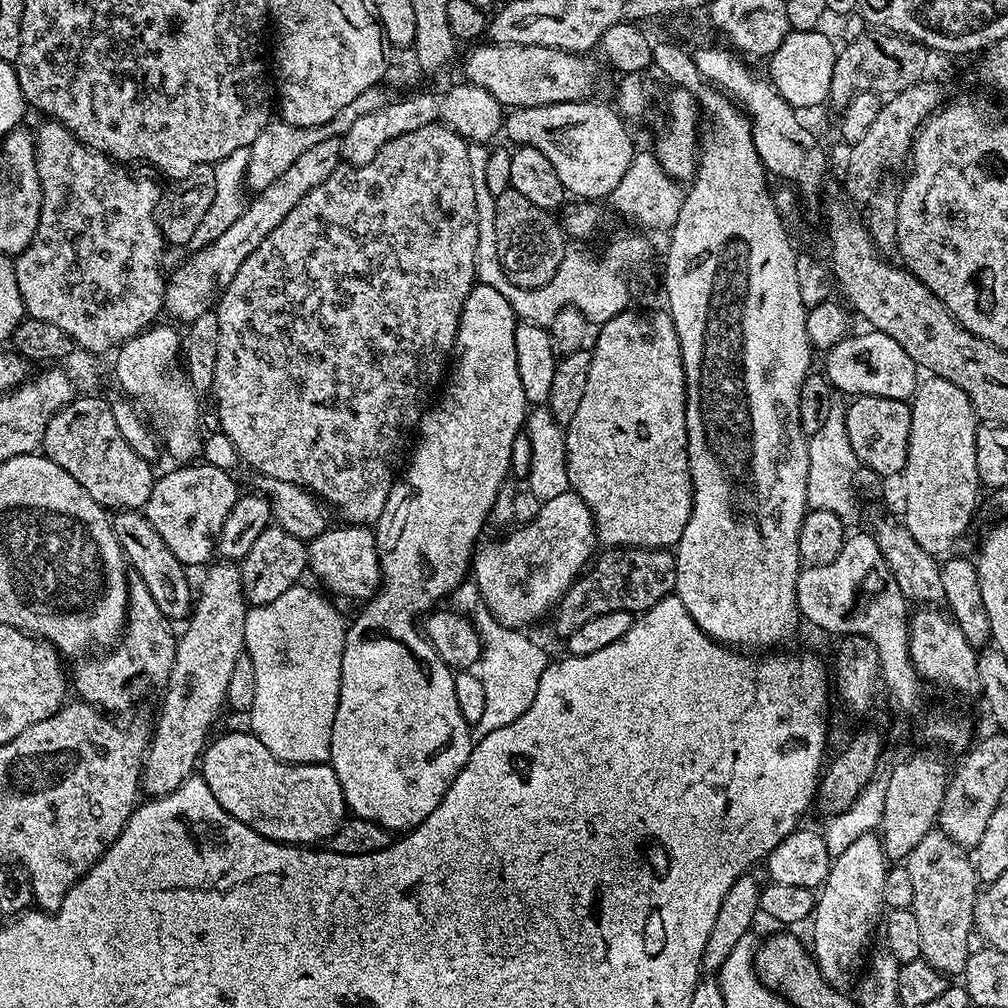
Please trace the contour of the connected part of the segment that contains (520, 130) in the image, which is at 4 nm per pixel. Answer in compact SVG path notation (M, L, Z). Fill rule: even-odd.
M573 102L571 104L548 104L537 108L518 108L509 111L506 116L506 134L513 140L513 145L529 144L550 158L554 170L558 170L558 178L562 182L565 193L574 195L580 200L599 201L608 198L621 181L630 166L634 153L632 136L628 133L625 117L621 116L615 107L607 108L604 104L584 104L588 102Z

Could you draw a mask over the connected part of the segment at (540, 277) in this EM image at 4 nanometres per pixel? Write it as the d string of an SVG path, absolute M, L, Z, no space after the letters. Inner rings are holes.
M509 187L496 197L495 229L498 236L498 257L514 286L532 288L544 286L554 278L566 251L566 233L561 221L549 209L534 206L518 190Z

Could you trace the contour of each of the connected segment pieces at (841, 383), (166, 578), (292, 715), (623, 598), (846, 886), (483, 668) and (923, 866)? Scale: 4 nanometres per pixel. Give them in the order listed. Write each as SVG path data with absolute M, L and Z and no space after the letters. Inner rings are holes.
M864 330L861 336L849 334L842 342L827 349L828 383L837 393L849 392L849 397L881 396L895 400L911 401L918 387L918 369L910 354L886 334L875 330Z
M120 510L111 517L112 529L120 543L120 549L124 552L124 559L130 565L131 571L150 590L150 595L154 602L158 602L158 610L168 620L173 622L187 621L192 615L194 603L193 585L188 585L188 576L185 565L170 554L170 546L158 538L158 530L150 526L150 522L145 518L143 511L140 510Z
M299 582L286 590L284 594L279 594L278 598L268 605L258 605L247 609L244 646L250 662L254 662L254 706L250 713L250 719L252 719L250 731L252 735L260 739L262 746L266 746L266 750L270 750L270 754L274 754L274 758L284 760L288 764L326 764L332 758L332 727L340 697L340 671L342 670L346 619L344 620L343 614L331 604L333 603L331 599L328 601L319 596L314 589L303 588L303 586L304 584Z
M608 548L602 552L568 587L554 609L556 632L560 638L574 634L574 630L590 622L590 618L598 618L598 614L614 614L614 610L639 614L676 591L676 557L671 551L662 548Z
M875 831L858 838L834 857L830 874L819 889L816 910L810 920L810 951L822 978L826 978L830 986L848 990L851 984L853 987L857 983L866 964L868 943L878 932L878 921L884 908L882 885L888 870L883 846Z
M482 602L477 603L474 623L480 634L478 673L480 692L484 695L480 717L474 720L474 732L477 737L482 737L494 730L502 730L502 726L510 726L510 722L518 722L518 718L530 710L530 702L534 702L534 694L538 694L538 682L542 682L542 674L550 663L550 656L527 636L527 631L508 628L495 620Z
M931 830L908 855L906 867L910 870L910 879L914 885L914 902L911 909L914 918L918 918L918 931L922 941L920 959L930 962L934 970L943 972L949 978L959 977L968 961L968 939L974 936L972 918L978 895L978 881L976 872L972 869L972 861L966 855L965 849L956 847L952 841L945 838L943 832Z

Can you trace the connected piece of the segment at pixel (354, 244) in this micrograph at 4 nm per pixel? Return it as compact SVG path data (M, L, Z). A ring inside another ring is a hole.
M430 124L386 142L381 152L366 165L336 168L334 174L330 174L322 186L314 186L314 190L310 190L310 194L306 194L306 198L302 198L302 202L282 218L282 223L270 230L262 246L242 262L238 274L234 274L234 282L220 293L214 308L218 320L218 354L210 392L212 396L216 395L219 431L233 443L239 459L244 464L248 463L253 473L307 488L325 505L333 504L348 524L372 526L380 519L394 483L392 471L400 460L404 439L411 428L413 431L419 425L424 409L429 407L434 393L445 379L460 329L460 311L472 285L478 280L475 266L478 213L475 210L469 145L447 125Z

